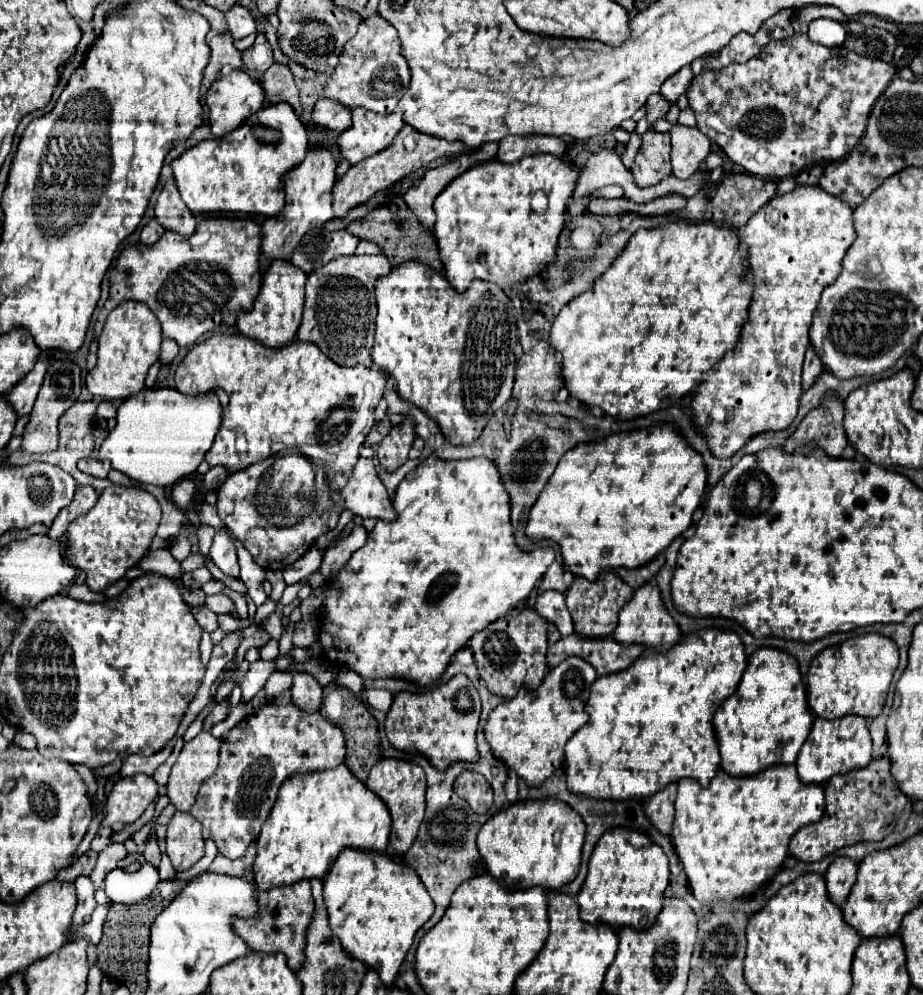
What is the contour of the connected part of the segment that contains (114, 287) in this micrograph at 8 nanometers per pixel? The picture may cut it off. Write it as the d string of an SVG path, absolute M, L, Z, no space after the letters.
M200 217L193 235L180 235L176 231L166 231L162 239L154 245L144 247L142 243L126 247L114 271L110 273L110 297L100 311L94 331L96 337L108 313L122 301L134 299L146 303L162 323L164 337L174 339L180 347L192 345L200 335L212 331L220 323L232 325L240 307L252 307L262 283L260 271L260 223L254 219L228 219L228 217Z

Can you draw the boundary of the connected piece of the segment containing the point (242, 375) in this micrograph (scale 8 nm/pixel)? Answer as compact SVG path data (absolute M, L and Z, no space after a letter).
M212 335L194 345L176 369L176 387L184 393L202 393L208 389L224 389L230 395L228 409L224 409L220 431L212 449L206 453L210 465L224 465L230 473L258 463L278 451L294 451L320 463L330 477L330 485L340 489L348 481L348 467L356 463L358 449L374 425L374 409L378 407L388 375L380 369L356 365L340 367L328 359L316 343L294 339L282 347L266 347L258 339L246 335Z

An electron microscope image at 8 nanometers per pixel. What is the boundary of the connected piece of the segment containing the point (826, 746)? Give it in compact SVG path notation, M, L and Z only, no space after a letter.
M848 715L834 723L816 717L810 735L798 753L796 769L804 783L822 783L824 785L830 777L838 775L838 773L866 767L870 759L872 759L872 739L870 739L870 731L868 731L864 717Z

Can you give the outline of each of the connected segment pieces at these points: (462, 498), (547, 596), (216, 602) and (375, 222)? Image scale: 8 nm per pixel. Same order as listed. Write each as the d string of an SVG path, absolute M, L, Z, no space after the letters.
M432 453L398 485L394 509L396 519L390 523L378 521L366 545L354 551L340 573L326 583L320 643L326 659L348 665L364 679L402 677L430 685L476 631L528 599L552 565L554 549L522 551L514 543L510 495L498 465L486 457L444 461Z
M544 591L536 597L534 609L548 621L556 623L556 627L560 629L562 635L570 635L574 633L574 623L572 617L568 613L564 595L560 591Z
M210 595L206 597L206 607L210 607L214 613L232 613L234 601L228 595Z
M400 201L400 223L394 223L392 207L390 205L382 205L382 207L372 209L364 219L352 221L346 229L352 231L354 235L358 235L360 239L368 239L368 241L374 241L376 245L380 245L382 251L384 251L384 255L392 263L392 267L404 263L404 259L420 259L422 263L428 263L428 265L436 267L436 271L442 271L444 269L444 265L440 261L438 243L436 243L436 237L434 237L432 229L426 229L414 217L414 213L408 209L408 205L404 201Z

